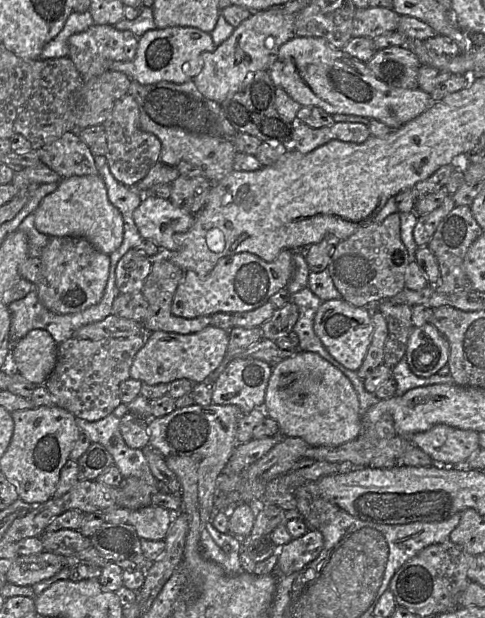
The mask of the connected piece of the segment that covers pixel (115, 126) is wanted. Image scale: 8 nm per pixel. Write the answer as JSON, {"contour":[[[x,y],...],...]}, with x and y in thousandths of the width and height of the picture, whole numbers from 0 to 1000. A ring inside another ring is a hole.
{"contour":[[[268,152],[243,160],[227,189],[212,199],[221,220],[221,244],[216,249],[227,277],[247,296],[278,303],[295,290],[311,270],[330,261],[334,233],[315,218],[291,209],[287,172]]]}

